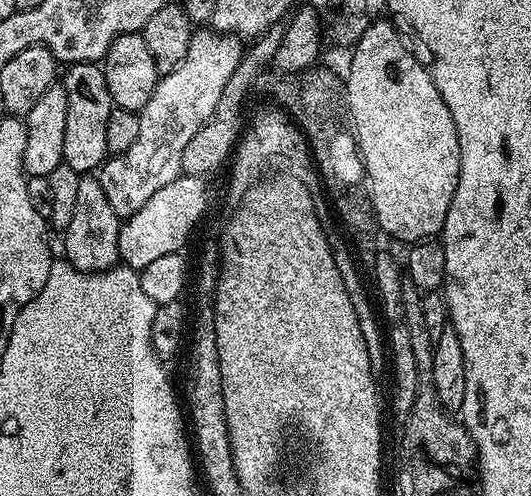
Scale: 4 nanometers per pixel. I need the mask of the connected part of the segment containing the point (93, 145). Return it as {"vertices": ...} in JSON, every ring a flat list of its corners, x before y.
{"vertices":[[80,61,66,66,67,74,62,74,61,84,69,99,69,116,65,118,65,151,63,164,73,167,80,175,91,175,107,160,105,130,112,111,109,87,105,75,98,64]]}

